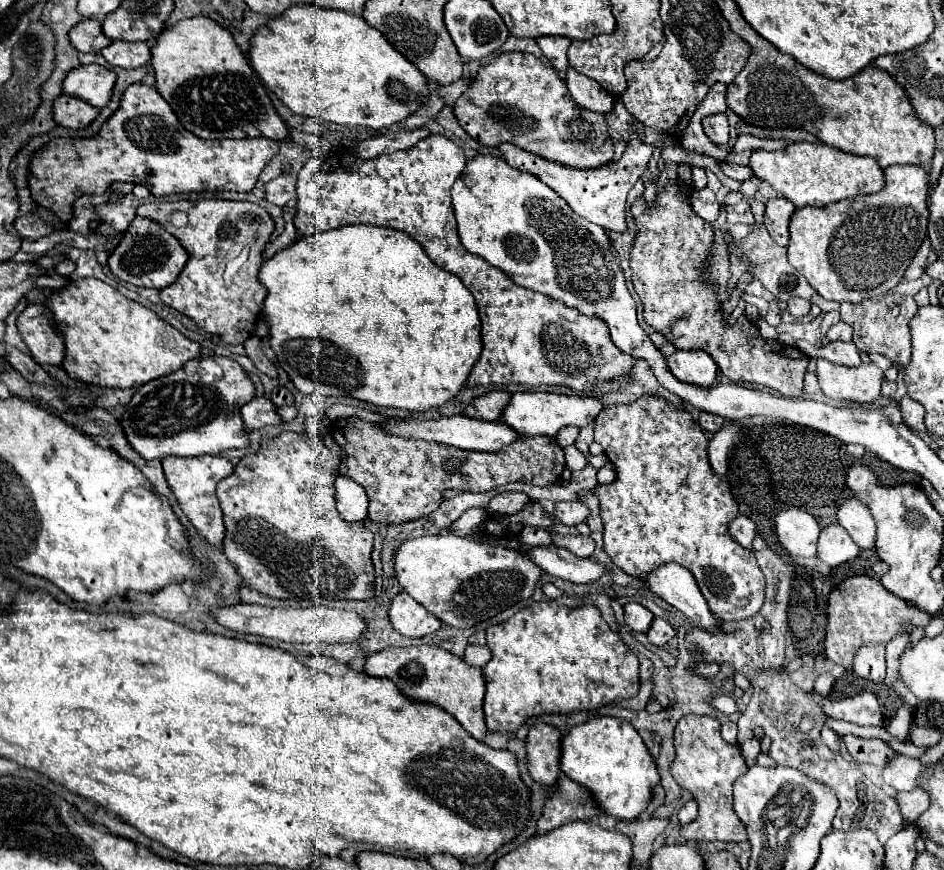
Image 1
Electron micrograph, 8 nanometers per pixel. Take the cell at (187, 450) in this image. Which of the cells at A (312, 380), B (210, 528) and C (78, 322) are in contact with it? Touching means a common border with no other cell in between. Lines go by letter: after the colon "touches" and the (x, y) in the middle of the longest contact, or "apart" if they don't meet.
A: apart
B: touches (190, 456)
C: touches (169, 373)

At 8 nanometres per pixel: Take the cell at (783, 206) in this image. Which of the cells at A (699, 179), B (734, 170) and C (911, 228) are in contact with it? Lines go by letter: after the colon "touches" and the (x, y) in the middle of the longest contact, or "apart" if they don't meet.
A: apart
B: apart
C: touches (788, 227)

